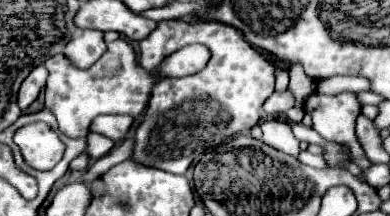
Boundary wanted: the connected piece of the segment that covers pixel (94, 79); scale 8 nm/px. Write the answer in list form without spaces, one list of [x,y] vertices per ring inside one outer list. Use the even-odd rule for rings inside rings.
[[[125,40],[109,42],[107,52],[97,60],[97,64],[85,70],[71,64],[65,54],[55,54],[45,62],[49,70],[49,78],[45,86],[45,106],[51,108],[51,112],[55,114],[59,122],[59,130],[63,134],[71,138],[87,136],[91,122],[105,112],[127,114],[131,118],[137,118],[145,110],[151,98],[151,90],[161,78],[165,76],[181,78],[187,74],[195,74],[205,68],[209,56],[211,52],[203,44],[191,44],[175,50],[171,56],[167,56],[167,60],[163,60],[155,70],[149,72],[139,64],[133,46]]]

